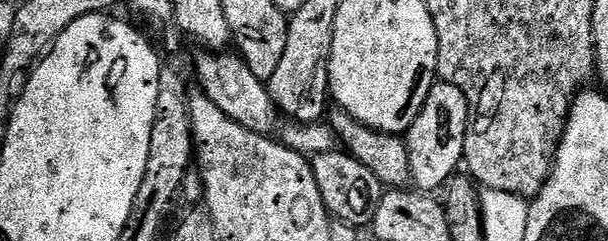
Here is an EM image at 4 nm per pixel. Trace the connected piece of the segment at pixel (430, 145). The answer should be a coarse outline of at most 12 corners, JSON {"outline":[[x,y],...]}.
{"outline":[[436,81],[405,135],[414,189],[439,192],[463,162],[461,88]]}

